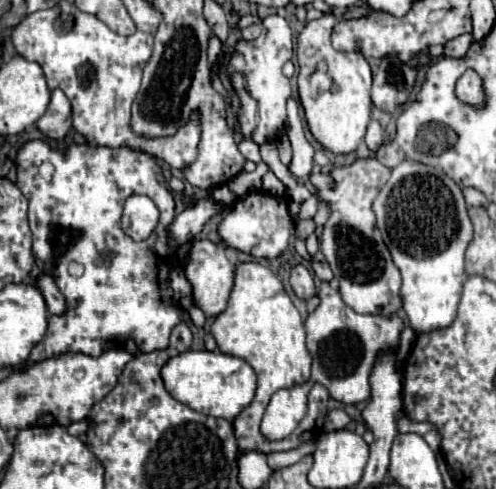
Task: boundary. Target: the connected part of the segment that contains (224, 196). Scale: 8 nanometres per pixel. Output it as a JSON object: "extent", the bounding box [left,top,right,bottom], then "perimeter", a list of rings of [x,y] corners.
{"extent":[211,185,237,205],"perimeter":[[[227,185],[215,187],[215,189],[211,191],[211,195],[213,195],[215,201],[223,201],[223,203],[227,203],[227,205],[231,205],[231,203],[237,199],[237,195],[235,195]]]}

